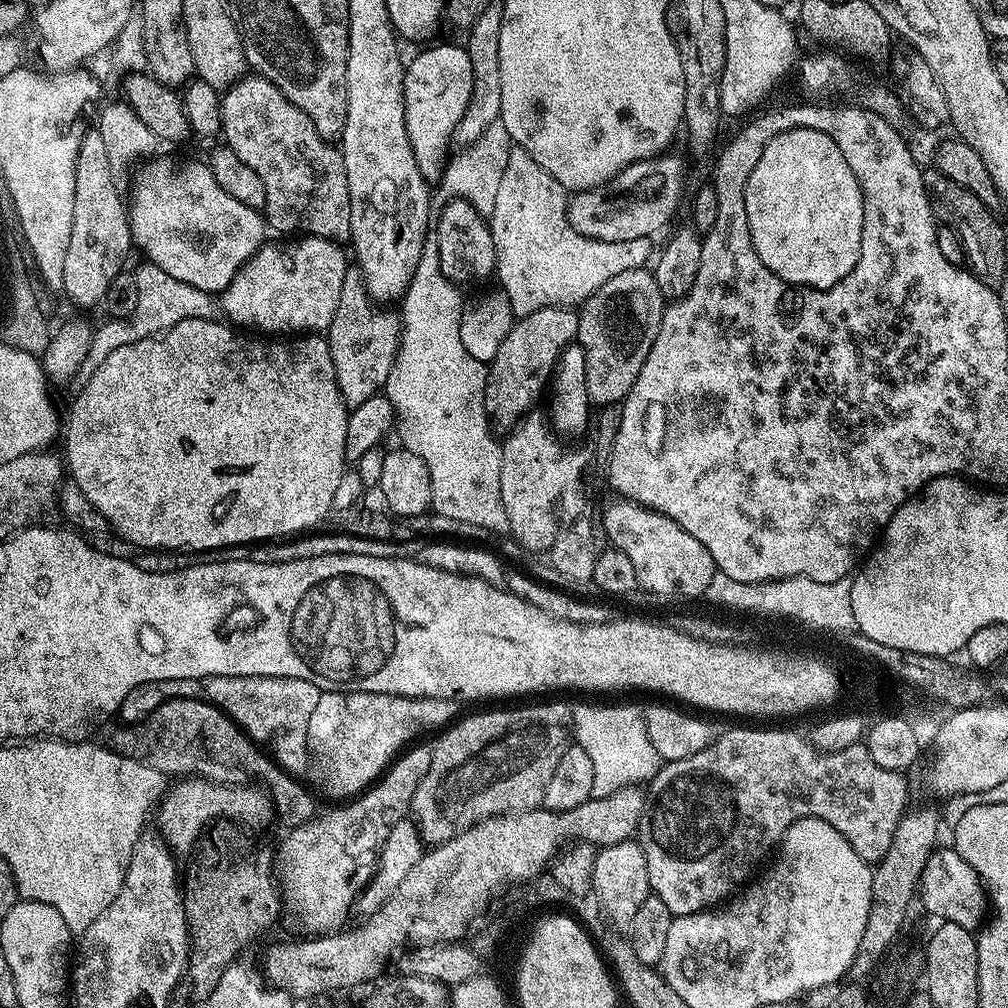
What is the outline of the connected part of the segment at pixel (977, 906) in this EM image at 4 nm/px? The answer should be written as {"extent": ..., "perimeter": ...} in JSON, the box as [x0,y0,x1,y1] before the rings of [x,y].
{"extent":[918,847,990,933],"perimeter":[[[937,847],[932,857],[926,862],[920,879],[918,900],[936,920],[946,923],[957,923],[966,930],[975,933],[985,923],[990,912],[990,897],[981,881],[980,875],[958,854],[955,847]]]}

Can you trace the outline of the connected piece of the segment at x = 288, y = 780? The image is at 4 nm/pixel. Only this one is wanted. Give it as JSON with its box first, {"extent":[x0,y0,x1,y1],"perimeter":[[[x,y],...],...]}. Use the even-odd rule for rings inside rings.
{"extent":[110,697,318,826],"perimeter":[[[175,697],[162,702],[139,723],[120,726],[112,736],[110,747],[119,756],[134,758],[147,768],[160,769],[165,773],[195,774],[225,786],[244,786],[249,782],[258,782],[259,787],[270,797],[275,815],[279,819],[281,816],[288,826],[308,824],[318,812],[311,794],[296,781],[299,779],[285,772],[221,708],[208,703],[204,698]]]}

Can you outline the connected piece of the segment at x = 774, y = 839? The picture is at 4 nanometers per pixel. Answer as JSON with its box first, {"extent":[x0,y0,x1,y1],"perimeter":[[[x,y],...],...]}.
{"extent":[638,728,908,916],"perimeter":[[[732,728],[729,732],[722,733],[721,736],[719,733],[713,744],[706,746],[706,750],[698,750],[698,754],[690,754],[690,758],[667,761],[650,781],[650,787],[652,787],[652,792],[650,788],[650,807],[646,812],[646,823],[638,832],[638,843],[644,849],[646,874],[648,875],[648,886],[651,895],[657,896],[662,902],[666,902],[666,910],[670,910],[673,916],[703,912],[727,901],[753,875],[752,859],[763,848],[772,847],[773,849],[783,839],[785,830],[796,819],[802,817],[818,817],[819,820],[828,822],[850,842],[860,858],[869,864],[877,864],[885,856],[886,850],[889,849],[890,842],[896,834],[897,824],[908,806],[906,805],[908,784],[904,777],[906,776],[901,771],[882,768],[882,766],[876,764],[867,745],[862,742],[851,744],[844,751],[822,753],[819,749],[813,748],[805,737],[803,739],[794,732],[779,732],[776,728]]]}

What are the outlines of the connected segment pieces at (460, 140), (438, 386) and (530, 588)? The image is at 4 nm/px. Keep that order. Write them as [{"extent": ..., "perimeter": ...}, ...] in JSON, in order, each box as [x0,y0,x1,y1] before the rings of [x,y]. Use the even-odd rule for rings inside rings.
[{"extent":[452,2,504,149],"perimeter":[[[490,2],[481,10],[477,20],[467,29],[468,41],[466,47],[470,66],[472,67],[472,93],[466,114],[458,122],[452,135],[452,144],[457,149],[465,148],[472,144],[490,122],[499,120],[500,107],[502,106],[502,70],[498,66],[498,38],[504,21],[504,9],[499,3]]]},{"extent":[382,238,508,533],"perimeter":[[[430,238],[422,246],[422,258],[410,286],[405,290],[398,308],[400,318],[400,345],[390,366],[389,376],[382,389],[388,397],[394,413],[394,428],[400,435],[399,443],[410,454],[418,454],[430,470],[431,511],[446,514],[446,518],[458,518],[458,522],[470,522],[474,526],[487,528],[489,533],[508,532],[506,510],[502,506],[500,493],[500,449],[497,437],[488,422],[484,409],[484,387],[488,381],[485,364],[478,362],[462,346],[460,319],[466,303],[460,297],[461,289],[442,272],[438,258],[438,242]]]},{"extent":[425,542,616,624],"perimeter":[[[446,542],[443,544],[446,545],[425,547],[425,563],[433,565],[435,568],[447,567],[455,572],[463,569],[460,567],[466,563],[466,568],[464,568],[464,570],[467,575],[474,575],[480,580],[488,581],[497,586],[505,584],[508,591],[514,593],[516,597],[520,597],[524,601],[530,602],[531,605],[538,606],[539,609],[545,610],[552,617],[556,617],[562,621],[574,622],[575,624],[608,624],[616,618],[616,612],[613,612],[612,609],[606,606],[582,602],[568,596],[564,592],[552,590],[518,572],[510,575],[507,580],[504,581],[504,568],[501,560],[494,553],[482,549],[484,548],[482,546],[471,546],[454,542]],[[454,544],[457,544],[458,546]]]}]

